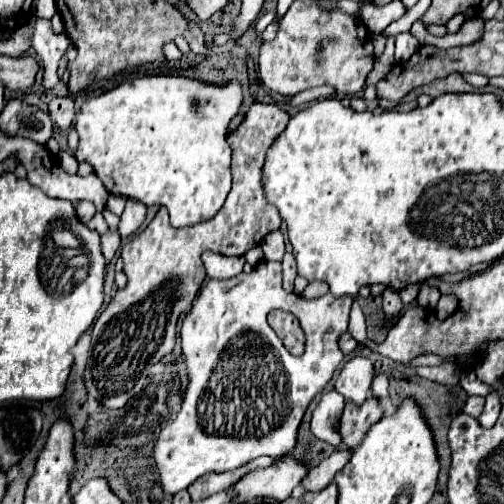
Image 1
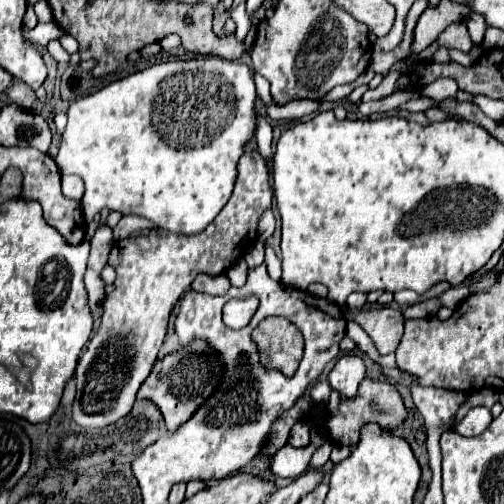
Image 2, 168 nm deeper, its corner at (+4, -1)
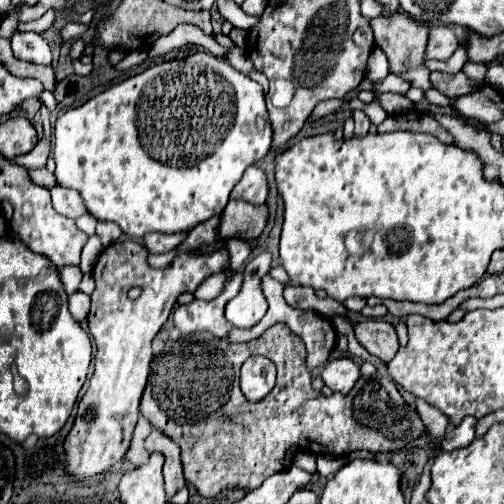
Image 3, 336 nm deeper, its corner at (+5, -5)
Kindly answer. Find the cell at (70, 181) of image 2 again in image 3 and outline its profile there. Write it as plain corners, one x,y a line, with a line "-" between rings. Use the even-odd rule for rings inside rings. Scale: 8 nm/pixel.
53,186
51,188
51,198
53,198
53,206
59,214
67,216
67,218
79,218
83,214
87,214
87,208
81,200
79,192
73,192
71,188
61,188
61,186

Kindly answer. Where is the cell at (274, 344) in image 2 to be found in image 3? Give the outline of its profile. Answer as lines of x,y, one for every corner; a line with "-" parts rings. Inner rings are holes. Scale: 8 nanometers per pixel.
275,324
265,330
259,338
245,344
229,344
211,334
193,334
183,340
169,340
165,350
153,358
147,388
141,396
141,416
151,422
153,428
169,436
181,448
181,462
185,480
195,484
201,496
215,496
223,488
259,488
269,476
289,468
293,454
297,450
307,450
315,456
347,456
355,450
387,452
411,446
423,432
423,422
415,410
411,410
395,388
395,384
385,376
361,376
355,388
347,394
333,394
325,398
311,388
311,372
305,366
305,344
293,334
285,324
-
263,354
271,358
277,366
275,388
259,402
245,400
243,392
237,388
239,370
247,356

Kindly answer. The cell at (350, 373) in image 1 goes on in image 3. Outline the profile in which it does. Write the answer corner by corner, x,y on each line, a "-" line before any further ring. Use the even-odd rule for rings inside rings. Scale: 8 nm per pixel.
337,358
325,366
321,378
333,392
349,394
359,380
359,366
351,358

